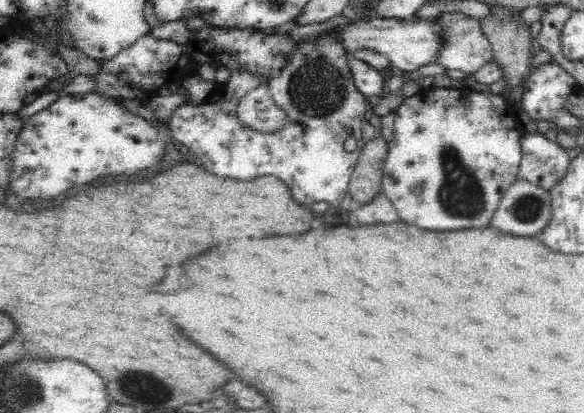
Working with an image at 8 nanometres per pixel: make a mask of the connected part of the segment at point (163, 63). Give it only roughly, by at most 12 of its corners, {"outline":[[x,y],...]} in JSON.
{"outline":[[204,25],[185,45],[145,34],[104,62],[95,92],[181,93],[203,63],[267,77],[299,42]]}

